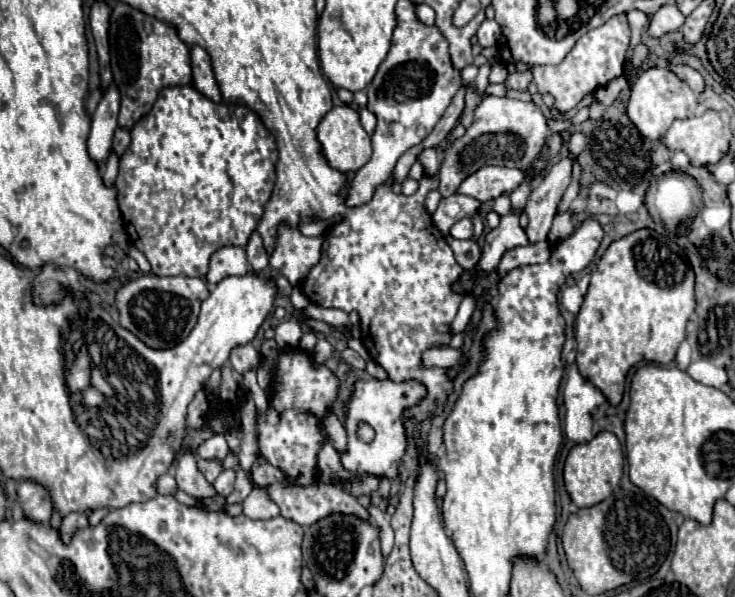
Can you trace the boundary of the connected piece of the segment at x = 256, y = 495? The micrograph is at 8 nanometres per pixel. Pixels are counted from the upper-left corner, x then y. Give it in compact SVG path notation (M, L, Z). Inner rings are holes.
M254 486L250 496L244 500L244 514L252 520L268 520L276 518L280 514L280 508L268 498L264 488Z

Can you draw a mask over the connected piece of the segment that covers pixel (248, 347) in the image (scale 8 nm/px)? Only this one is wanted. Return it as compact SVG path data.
M244 344L244 346L236 346L230 352L230 364L238 374L244 374L246 370L254 368L260 364L260 354L256 352L256 348L252 344Z

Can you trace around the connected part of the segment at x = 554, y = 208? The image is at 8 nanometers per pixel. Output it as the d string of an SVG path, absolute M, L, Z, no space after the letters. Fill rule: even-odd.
M564 158L554 168L550 174L534 186L528 202L526 202L526 214L530 218L528 222L528 234L538 236L532 240L546 240L548 230L552 226L552 220L558 212L558 204L562 200L562 194L566 192L570 184L570 174L572 174L572 158Z

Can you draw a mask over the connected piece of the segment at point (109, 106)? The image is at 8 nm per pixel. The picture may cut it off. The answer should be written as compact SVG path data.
M110 86L92 116L92 128L90 128L90 136L88 136L88 154L100 168L104 168L104 164L112 152L112 138L118 128L118 124L116 124L118 106L120 106L118 90L114 86Z

